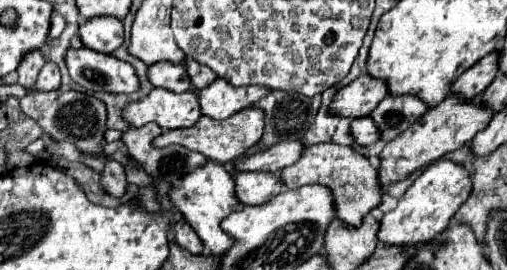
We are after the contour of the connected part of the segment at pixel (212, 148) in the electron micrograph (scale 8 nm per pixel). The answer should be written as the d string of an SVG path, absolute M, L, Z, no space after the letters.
M249 106L247 110L239 112L239 114L233 114L233 118L225 118L225 120L211 120L207 116L199 118L199 122L195 122L195 126L191 128L179 128L179 130L167 130L163 134L159 134L153 144L157 148L165 148L165 146L171 146L171 144L179 144L179 146L185 146L185 148L191 148L195 152L201 152L207 160L213 160L213 162L229 162L229 160L235 160L239 156L243 156L253 144L259 142L263 134L263 112L255 106Z

